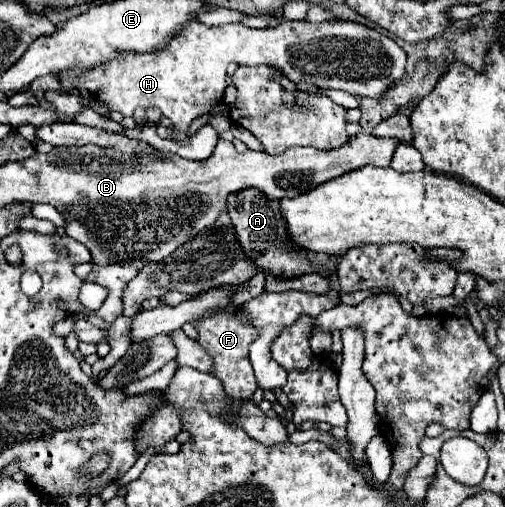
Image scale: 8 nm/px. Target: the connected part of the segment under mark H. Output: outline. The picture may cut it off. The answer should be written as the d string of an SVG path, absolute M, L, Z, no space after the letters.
M283 20L271 28L247 28L243 24L223 24L223 26L205 26L201 22L189 22L173 42L165 50L151 54L119 54L115 60L89 70L85 74L75 74L73 70L63 72L59 82L63 88L87 90L95 100L101 100L109 106L109 112L119 112L125 118L133 116L137 108L159 108L165 118L171 120L173 128L179 132L187 132L189 124L207 114L215 104L221 102L225 92L225 76L227 64L237 62L241 66L277 66L293 84L307 84L315 88L333 88L343 90L351 96L371 96L381 98L393 82L401 80L405 74L405 52L403 48L389 36L377 32L375 28L349 22L349 20L323 20L323 22L307 22L307 20Z

